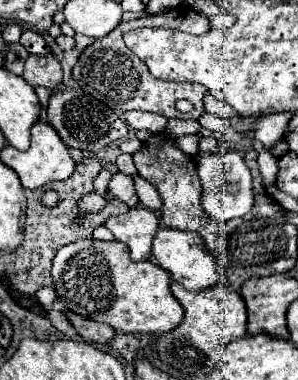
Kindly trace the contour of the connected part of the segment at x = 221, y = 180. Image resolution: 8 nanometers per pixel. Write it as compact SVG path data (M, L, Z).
M236 151L226 153L200 153L196 157L196 171L202 181L202 207L216 221L228 221L234 217L242 217L250 211L254 203L252 193L252 175L244 165L244 159Z

